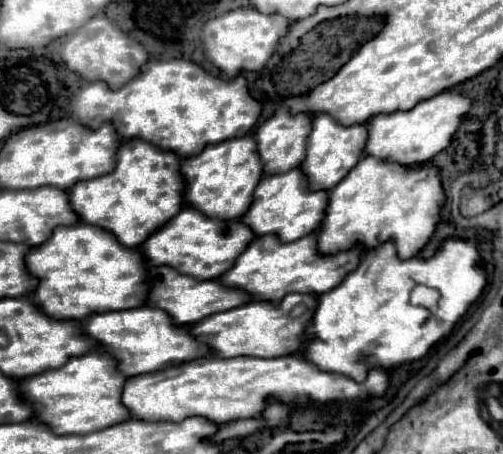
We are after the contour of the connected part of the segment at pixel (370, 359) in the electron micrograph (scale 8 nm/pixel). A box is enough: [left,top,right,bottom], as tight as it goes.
[300,239,486,381]

